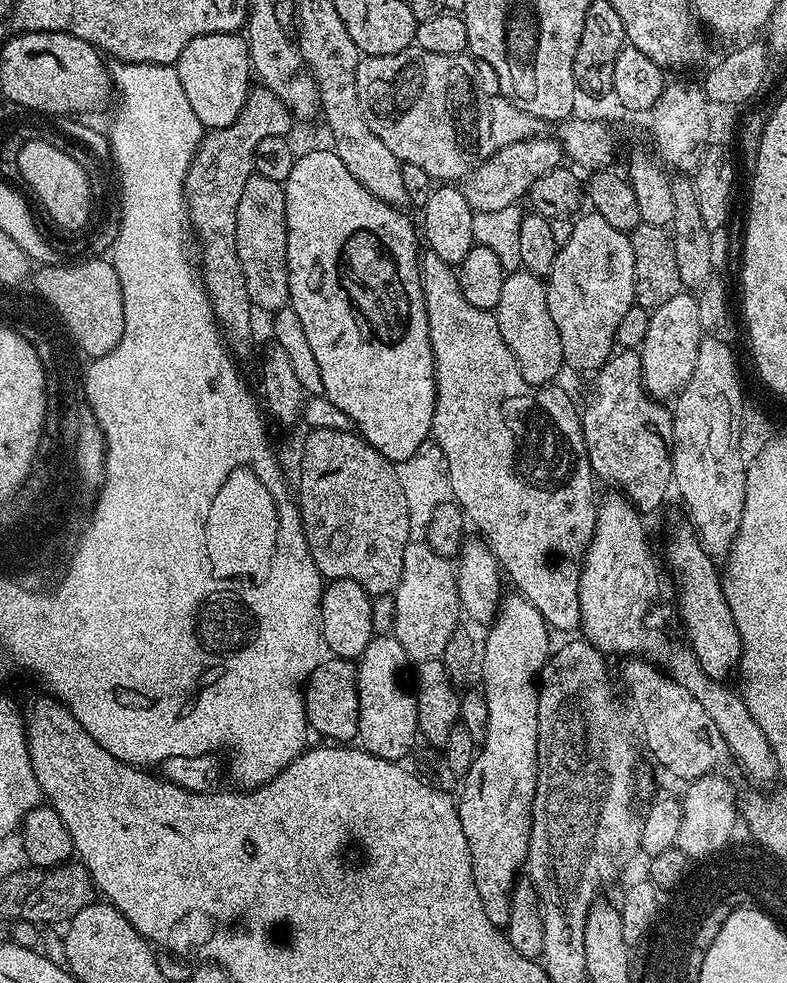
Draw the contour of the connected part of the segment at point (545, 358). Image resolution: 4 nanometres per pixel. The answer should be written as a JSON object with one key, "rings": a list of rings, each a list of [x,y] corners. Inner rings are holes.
{"rings":[[[526,271],[510,272],[502,282],[502,295],[498,298],[498,306],[494,309],[498,330],[502,330],[502,338],[506,346],[514,354],[518,362],[518,370],[522,370],[522,378],[526,382],[548,386],[565,367],[562,354],[562,338],[558,338],[558,326],[554,326],[554,318],[550,318],[548,309],[548,290],[545,281],[539,276]]]}

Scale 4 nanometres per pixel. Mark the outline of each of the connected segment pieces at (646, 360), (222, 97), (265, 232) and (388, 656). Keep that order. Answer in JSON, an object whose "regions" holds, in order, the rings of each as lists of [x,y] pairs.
{"regions":[[[[681,290],[670,298],[670,302],[662,302],[662,306],[651,309],[650,326],[646,326],[646,338],[638,349],[640,373],[649,397],[668,402],[680,395],[690,374],[694,374],[694,362],[698,362],[698,350],[704,335],[698,316],[698,300],[691,291]]],[[[234,32],[202,34],[186,42],[186,50],[182,50],[174,67],[178,82],[182,82],[182,94],[186,94],[194,114],[198,114],[198,122],[205,129],[225,128],[238,118],[254,80],[248,42],[243,35]]],[[[253,174],[242,190],[242,198],[238,198],[238,214],[236,215],[236,249],[238,262],[242,266],[242,274],[246,278],[246,290],[250,294],[253,305],[265,314],[277,312],[288,304],[288,259],[286,258],[286,198],[281,181],[271,180],[259,174]]],[[[373,635],[366,650],[356,664],[356,689],[358,690],[358,737],[359,747],[383,760],[403,761],[404,755],[418,740],[418,710],[416,697],[404,689],[400,675],[409,658],[396,641],[395,635]]]]}

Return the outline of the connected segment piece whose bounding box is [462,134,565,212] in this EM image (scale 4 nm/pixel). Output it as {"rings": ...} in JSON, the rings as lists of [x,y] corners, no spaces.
{"rings":[[[541,134],[528,140],[519,140],[510,146],[502,146],[498,154],[486,158],[482,166],[464,177],[462,191],[473,212],[503,210],[511,204],[519,205],[527,197],[530,186],[534,186],[542,174],[550,174],[550,170],[561,167],[565,154],[560,141],[555,138],[547,140],[546,137],[547,135]]]}

